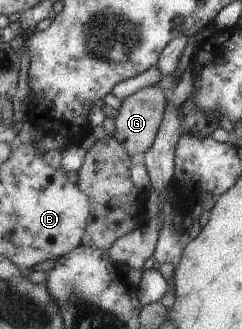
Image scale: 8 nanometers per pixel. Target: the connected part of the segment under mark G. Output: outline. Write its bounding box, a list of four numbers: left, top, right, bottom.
[112,85,167,159]

